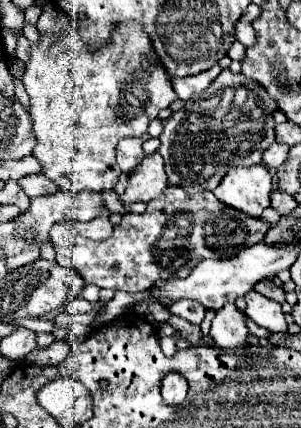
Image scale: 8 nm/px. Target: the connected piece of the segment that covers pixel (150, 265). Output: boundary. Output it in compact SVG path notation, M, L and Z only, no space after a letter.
M169 187L163 197L151 199L147 203L145 213L125 213L121 217L121 223L113 227L113 235L103 241L93 241L89 237L83 237L81 233L71 229L71 221L59 221L51 227L51 241L55 247L55 261L63 267L69 267L77 271L85 283L93 283L101 289L113 289L113 291L129 291L139 293L149 289L157 279L171 279L171 277L185 277L189 271L201 261L201 259L231 259L233 255L239 255L247 245L255 245L263 239L267 233L269 223L265 219L249 217L247 213L227 207L221 203L211 191L199 191L199 193L185 193L183 187Z

